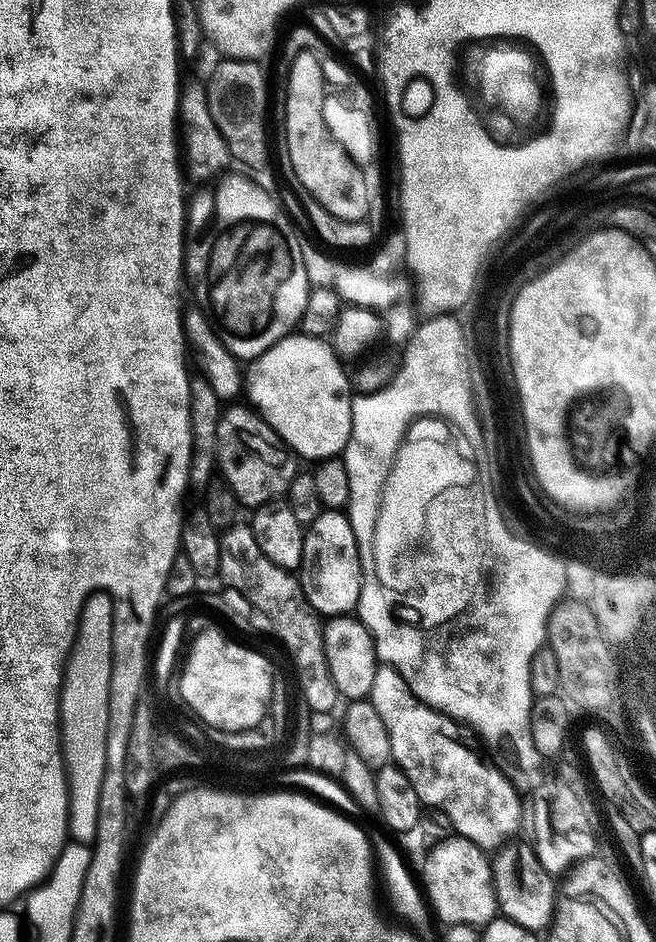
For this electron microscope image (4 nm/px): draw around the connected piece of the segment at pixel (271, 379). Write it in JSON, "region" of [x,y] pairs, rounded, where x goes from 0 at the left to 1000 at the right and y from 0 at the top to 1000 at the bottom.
{"region":[[[441,355],[431,361],[425,361],[418,367],[412,367],[412,372],[405,372],[399,377],[392,378],[383,383],[375,391],[375,420],[380,420],[383,432],[396,438],[413,454],[427,462],[428,467],[439,472],[441,477],[453,485],[476,488],[474,490],[486,490],[491,488],[503,488],[517,485],[523,481],[527,469],[534,465],[534,452],[537,451],[537,423],[538,417],[534,415],[532,396],[524,396],[524,387],[518,378],[514,377],[508,366],[498,360],[486,357],[466,357],[462,355]]]}

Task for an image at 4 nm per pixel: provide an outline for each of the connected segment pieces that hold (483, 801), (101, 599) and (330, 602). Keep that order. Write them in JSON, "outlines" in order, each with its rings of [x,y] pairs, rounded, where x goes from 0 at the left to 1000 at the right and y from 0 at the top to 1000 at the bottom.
{"outlines":[[[[590,707],[575,708],[573,714],[570,715],[570,728],[564,732],[559,742],[566,743],[570,754],[576,754],[578,760],[582,761],[582,766],[588,771],[588,779],[595,779],[595,796],[598,797],[596,810],[613,816],[619,822],[619,826],[625,826],[625,834],[631,834],[631,843],[637,843],[642,855],[651,856],[654,859],[672,862],[674,864],[680,864],[680,868],[686,868],[694,886],[707,887],[716,894],[723,894],[727,898],[739,902],[761,902],[785,889],[780,886],[791,881],[793,870],[796,872],[794,842],[788,841],[780,829],[774,827],[773,823],[770,823],[764,816],[761,820],[759,816],[748,815],[748,813],[744,812],[723,795],[712,794],[712,792],[706,790],[707,781],[701,778],[704,773],[697,765],[691,764],[688,760],[678,760],[675,756],[668,756],[663,752],[657,752],[654,747],[645,747],[642,743],[622,731],[619,724],[613,720],[613,715],[607,715],[607,711],[601,711]]],[[[143,628],[131,635],[122,649],[116,680],[98,711],[98,729],[91,731],[91,783],[98,795],[98,817],[104,822],[104,886],[114,895],[139,897],[149,878],[149,845],[155,842],[162,813],[163,746],[166,744],[174,643],[163,628]]],[[[489,542],[483,552],[468,558],[454,615],[471,643],[489,655],[529,654],[541,646],[549,634],[547,579],[523,542]]]]}

